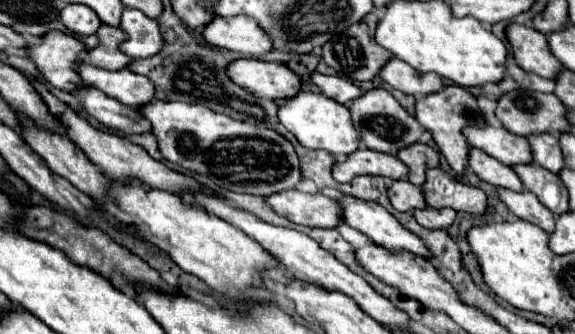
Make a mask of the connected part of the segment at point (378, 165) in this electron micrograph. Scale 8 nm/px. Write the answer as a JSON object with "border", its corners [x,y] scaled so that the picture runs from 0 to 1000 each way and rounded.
{"border":[[[624,443],[607,461],[600,485],[586,485],[579,497],[579,521],[586,545],[607,545],[614,527],[645,521],[645,527],[673,527],[680,539],[694,539],[708,527],[708,497],[697,491],[690,467],[677,467],[670,455],[649,455],[642,443]]]}

